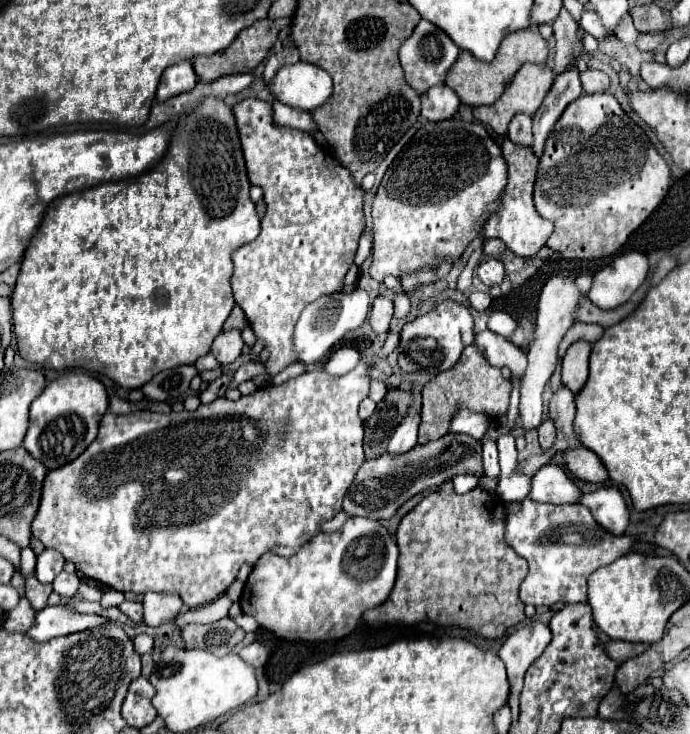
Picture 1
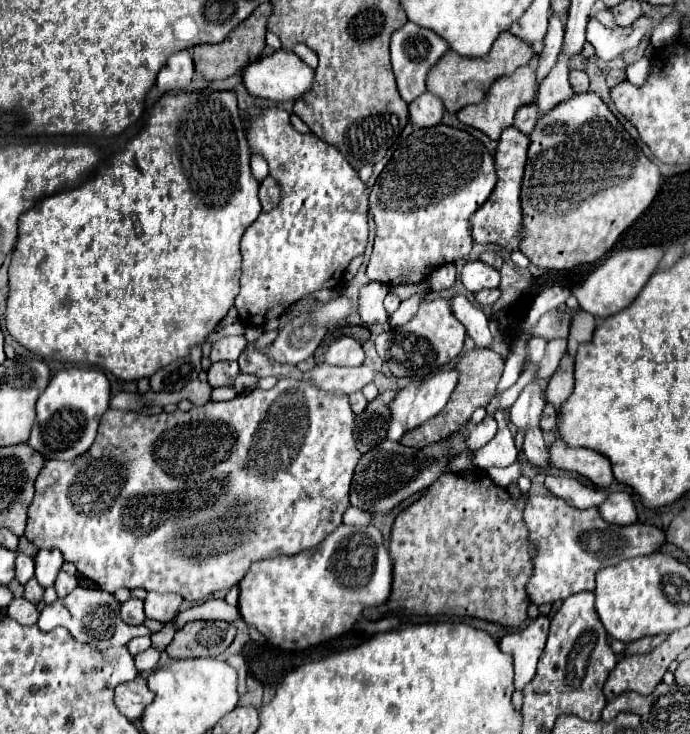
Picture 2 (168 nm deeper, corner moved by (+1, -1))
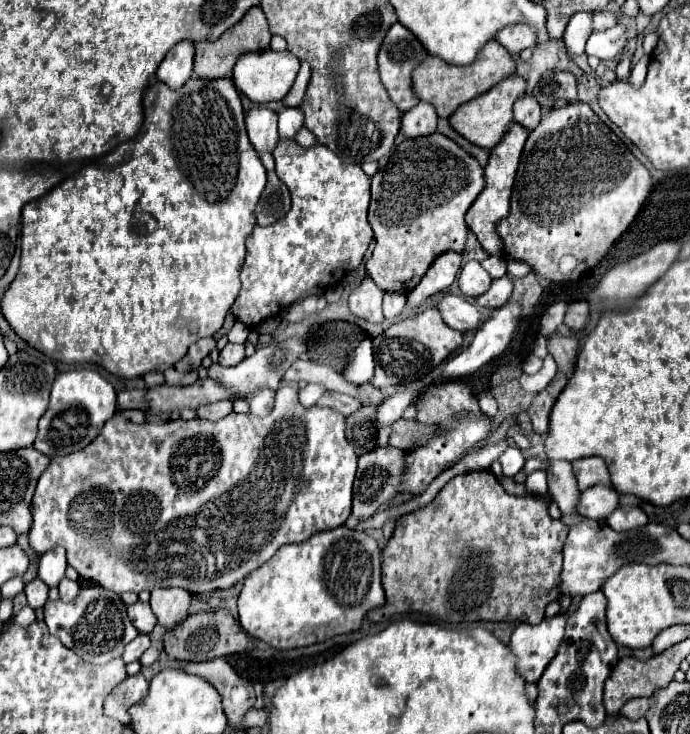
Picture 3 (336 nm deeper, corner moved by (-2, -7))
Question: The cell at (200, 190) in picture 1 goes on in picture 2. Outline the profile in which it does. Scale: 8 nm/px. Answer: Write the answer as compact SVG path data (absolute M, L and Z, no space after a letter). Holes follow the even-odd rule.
M196 91L196 93L166 93L150 109L150 117L140 135L136 135L128 147L110 159L106 159L94 177L78 189L66 189L38 201L32 209L20 215L18 243L14 247L10 263L10 295L6 305L6 329L28 351L54 359L60 363L86 363L108 369L114 377L124 381L140 381L152 377L168 363L188 355L188 349L200 345L226 317L238 295L240 279L240 239L244 231L258 219L262 207L258 201L258 181L250 173L250 149L244 137L244 123L236 107L236 95L232 91Z

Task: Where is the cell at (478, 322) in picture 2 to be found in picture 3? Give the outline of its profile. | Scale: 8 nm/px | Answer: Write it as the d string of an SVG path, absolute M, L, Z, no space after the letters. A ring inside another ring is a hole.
M445 295L439 305L437 305L443 321L457 329L457 331L469 331L477 329L481 325L481 313L477 311L475 305L465 301L463 297L457 295Z

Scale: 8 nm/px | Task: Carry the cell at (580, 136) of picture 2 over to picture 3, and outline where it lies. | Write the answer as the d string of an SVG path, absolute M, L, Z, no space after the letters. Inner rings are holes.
M567 103L561 109L553 109L541 117L541 123L527 137L515 175L509 215L497 225L505 259L525 261L541 277L551 281L575 281L609 253L611 245L643 207L651 189L653 179L649 171L635 159L621 139L609 131L587 103ZM565 257L575 261L575 267L567 273L561 269L561 261Z

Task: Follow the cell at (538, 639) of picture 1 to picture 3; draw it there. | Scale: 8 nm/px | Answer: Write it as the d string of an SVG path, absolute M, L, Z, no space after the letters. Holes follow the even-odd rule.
M567 615L545 617L539 625L521 623L511 635L511 651L517 655L517 671L529 683L539 681L549 661L555 657L559 643L563 641Z

